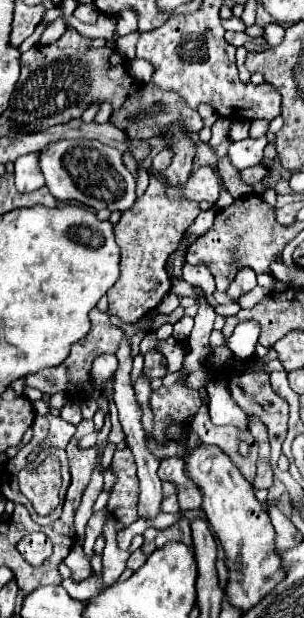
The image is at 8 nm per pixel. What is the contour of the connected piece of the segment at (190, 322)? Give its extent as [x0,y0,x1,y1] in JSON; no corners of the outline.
[172,316,194,341]

